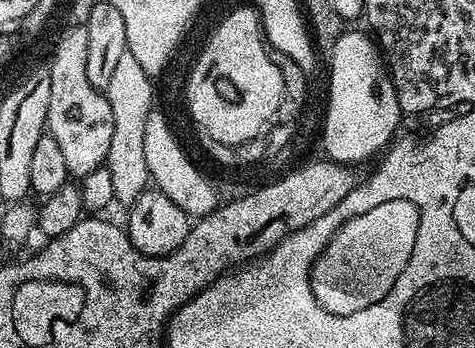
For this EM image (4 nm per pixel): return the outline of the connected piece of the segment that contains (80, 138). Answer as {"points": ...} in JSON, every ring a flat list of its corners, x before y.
{"points":[[86,28,71,29,55,45,55,58,49,62,49,111,46,132,57,139,61,156,72,178,82,179,89,171,104,168,113,136,113,112,104,90,89,83,85,75]]}

